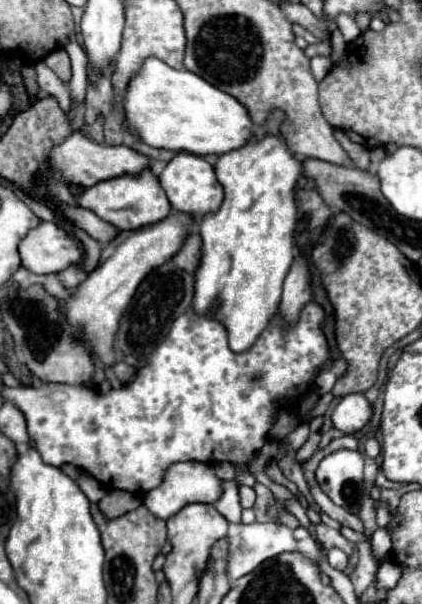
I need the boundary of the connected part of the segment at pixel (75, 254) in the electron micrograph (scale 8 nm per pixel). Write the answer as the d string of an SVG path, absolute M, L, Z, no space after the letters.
M42 222L30 230L18 246L22 266L34 274L66 270L84 260L84 248L64 228L54 222Z

